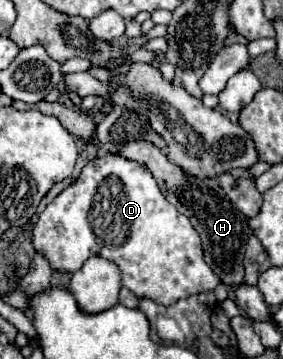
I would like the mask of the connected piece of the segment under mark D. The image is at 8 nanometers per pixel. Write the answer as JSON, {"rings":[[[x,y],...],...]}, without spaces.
{"rings":[[[120,155],[96,157],[82,167],[78,179],[56,195],[54,201],[42,211],[32,231],[32,245],[48,259],[50,267],[60,273],[74,273],[88,257],[100,255],[118,265],[122,273],[122,287],[130,289],[140,299],[148,297],[162,305],[174,305],[178,299],[186,299],[202,291],[214,291],[220,283],[216,273],[204,261],[200,235],[192,227],[190,219],[168,203],[146,165]]]}

